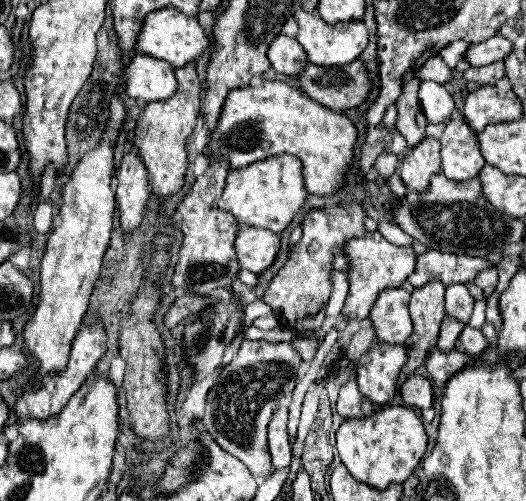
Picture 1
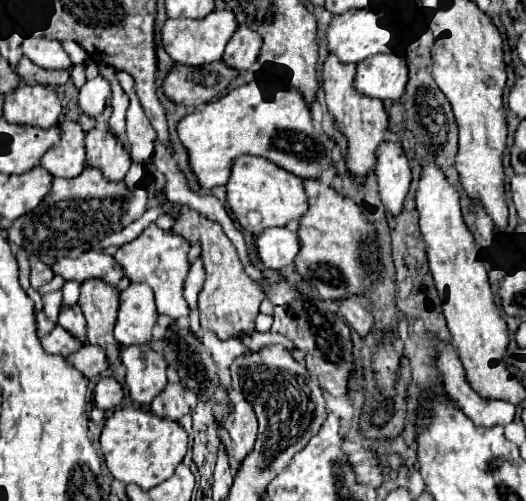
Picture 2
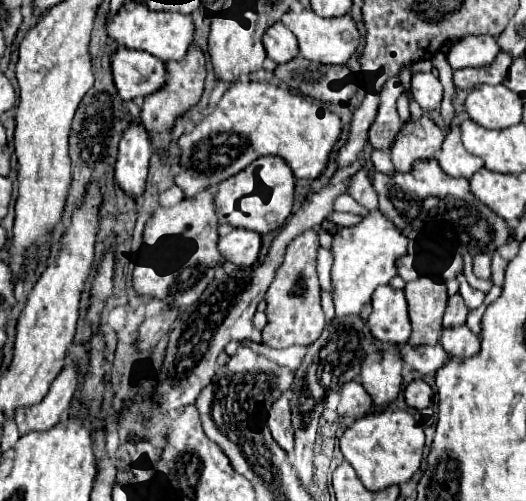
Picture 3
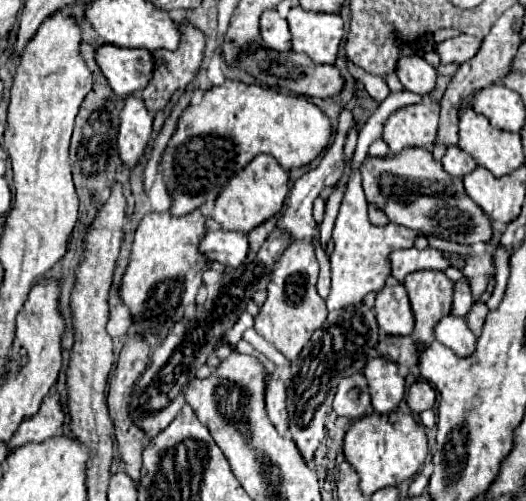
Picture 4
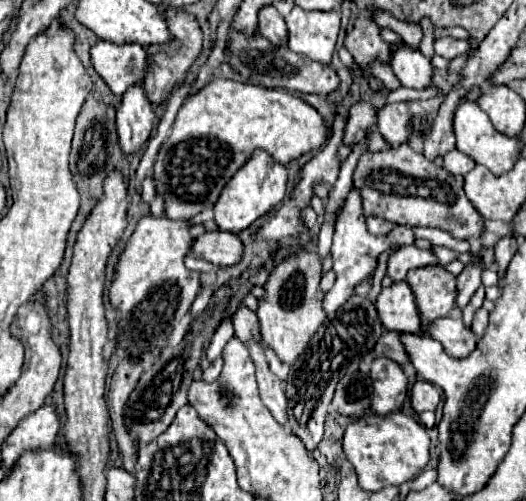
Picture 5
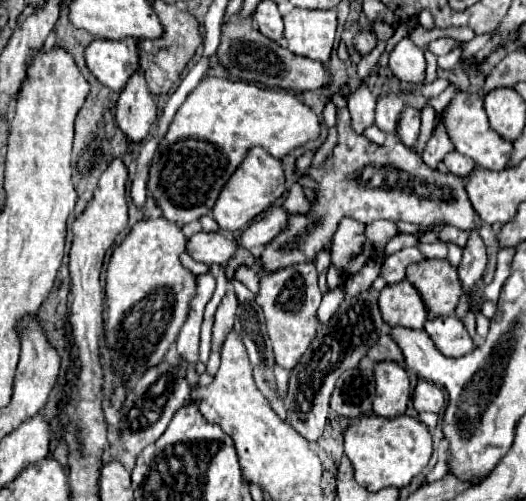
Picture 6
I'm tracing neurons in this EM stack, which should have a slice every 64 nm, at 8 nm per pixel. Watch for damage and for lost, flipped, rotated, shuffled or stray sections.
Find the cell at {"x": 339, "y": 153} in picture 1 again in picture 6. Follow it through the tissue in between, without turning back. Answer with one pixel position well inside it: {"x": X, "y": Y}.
{"x": 214, "y": 129}

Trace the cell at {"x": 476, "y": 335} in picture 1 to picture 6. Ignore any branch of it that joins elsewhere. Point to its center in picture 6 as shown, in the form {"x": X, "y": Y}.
{"x": 449, "y": 333}

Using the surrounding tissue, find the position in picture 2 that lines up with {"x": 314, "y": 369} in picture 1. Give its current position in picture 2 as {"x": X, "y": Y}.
{"x": 211, "y": 369}

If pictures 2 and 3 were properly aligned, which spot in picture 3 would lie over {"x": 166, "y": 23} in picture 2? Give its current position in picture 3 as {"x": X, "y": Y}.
{"x": 359, "y": 23}

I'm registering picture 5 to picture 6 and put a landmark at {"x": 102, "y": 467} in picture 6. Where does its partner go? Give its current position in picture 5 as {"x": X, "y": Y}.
{"x": 102, "y": 467}

